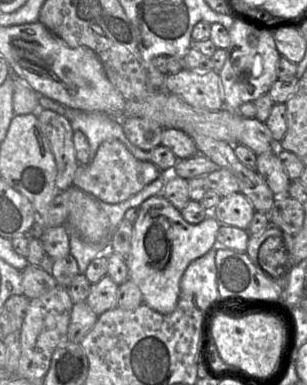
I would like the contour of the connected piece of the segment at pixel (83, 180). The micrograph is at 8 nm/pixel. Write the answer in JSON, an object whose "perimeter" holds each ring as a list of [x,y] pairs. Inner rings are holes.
{"perimeter":[[[109,139],[100,144],[89,163],[78,166],[72,185],[97,200],[117,204],[131,198],[151,182],[165,176],[165,173],[152,162],[135,158],[122,143]]]}

